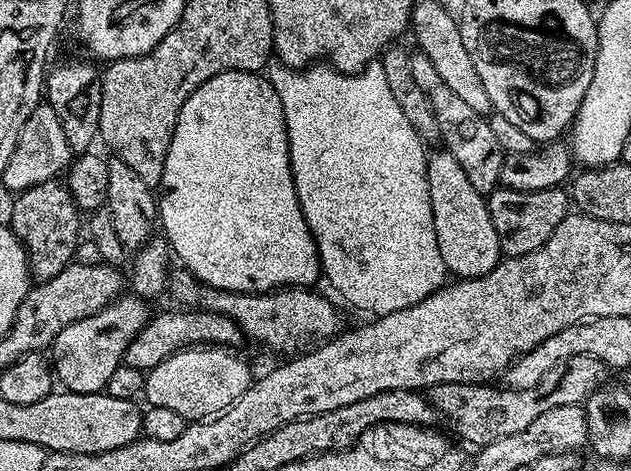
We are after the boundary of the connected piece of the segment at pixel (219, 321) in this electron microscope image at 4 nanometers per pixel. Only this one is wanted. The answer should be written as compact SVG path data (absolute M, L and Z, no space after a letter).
M175 309L170 315L163 311L160 315L152 314L144 325L129 341L127 352L123 355L123 362L133 369L141 369L144 373L152 371L161 361L173 357L179 351L186 351L189 347L200 345L218 345L228 349L238 348L241 332L239 326L229 317L218 315L212 311L197 311L194 309Z

